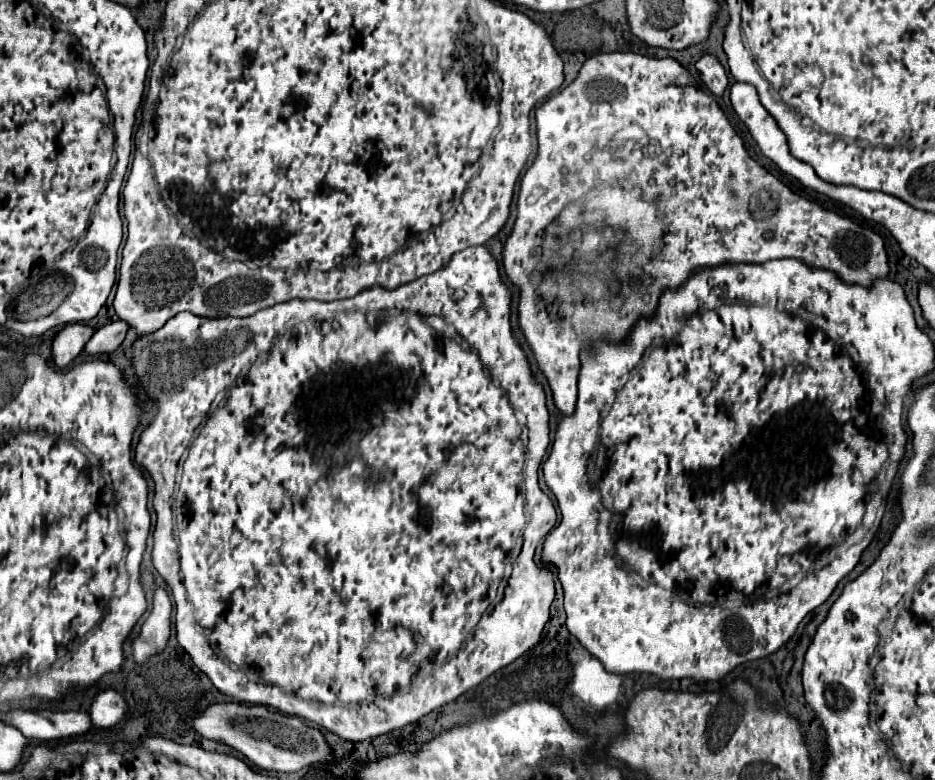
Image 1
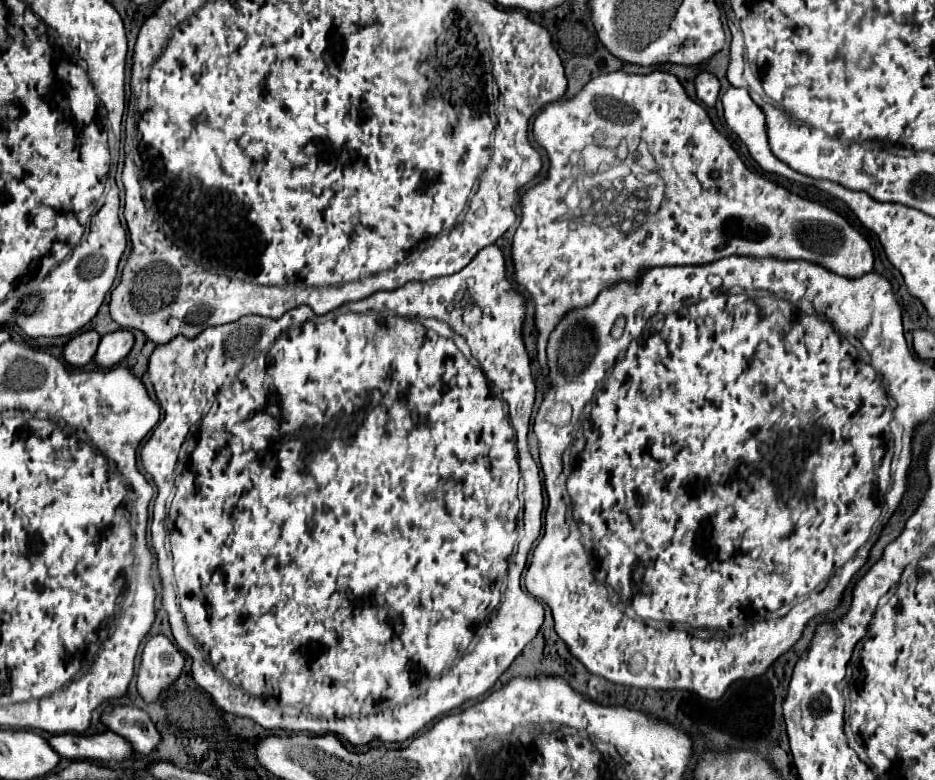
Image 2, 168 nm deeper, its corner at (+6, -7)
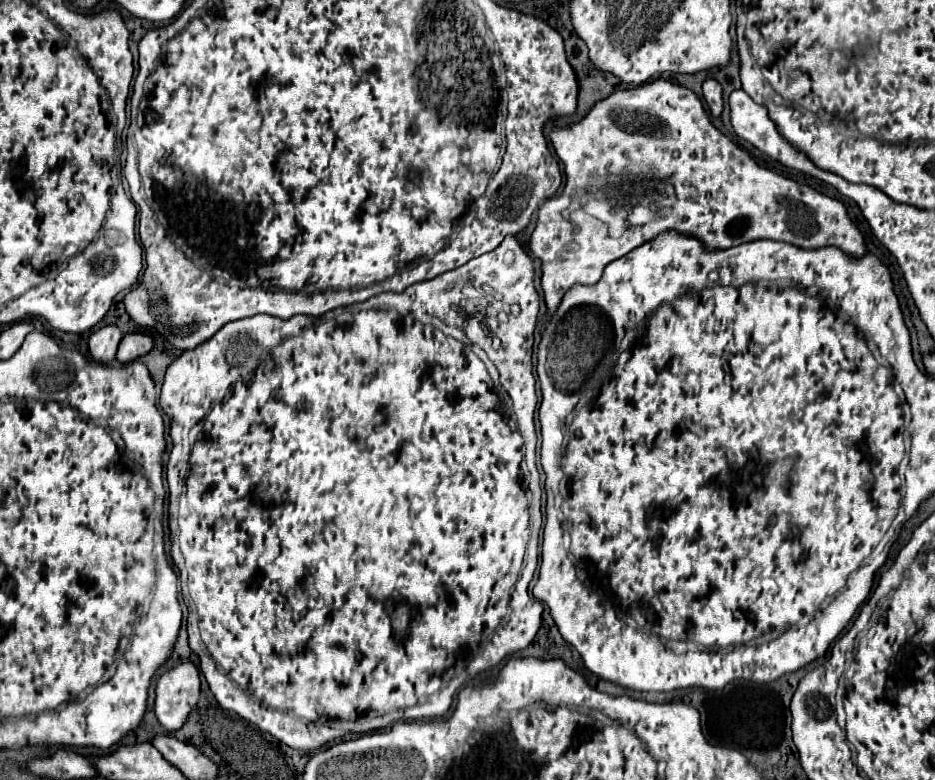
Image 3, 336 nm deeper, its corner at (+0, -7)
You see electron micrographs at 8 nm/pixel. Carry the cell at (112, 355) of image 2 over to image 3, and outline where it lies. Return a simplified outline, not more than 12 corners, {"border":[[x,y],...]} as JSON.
{"border":[[129,333],[121,339],[115,359],[129,363],[153,347],[149,335]]}

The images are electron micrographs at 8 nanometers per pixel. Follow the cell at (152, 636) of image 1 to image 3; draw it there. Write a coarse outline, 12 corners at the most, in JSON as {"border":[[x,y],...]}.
{"border":[[191,659],[157,679],[155,715],[165,729],[185,723],[199,699]]}

